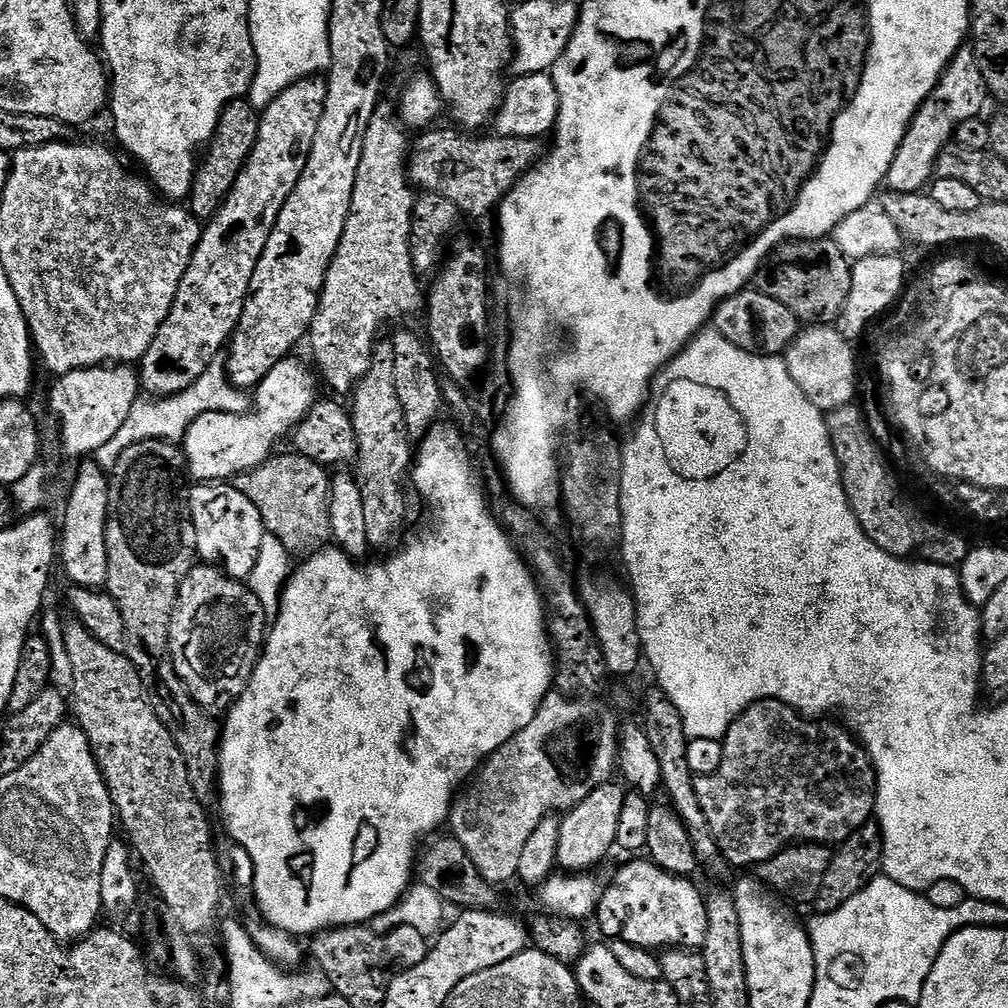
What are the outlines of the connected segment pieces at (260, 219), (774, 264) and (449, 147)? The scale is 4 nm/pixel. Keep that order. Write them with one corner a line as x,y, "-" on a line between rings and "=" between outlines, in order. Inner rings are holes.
323,75
308,76
291,84
270,106
260,112
260,129
254,142
254,150
238,174
224,205
214,219
203,225
200,241
190,258
186,274
178,286
178,294
170,306
170,314
162,322
150,350
138,362
140,387
149,397
173,396
189,388
208,369
210,362
225,351
239,326
243,306
247,300
255,267
266,248
267,239
274,230
282,206
290,198
294,186
302,178
310,150
314,146
314,134
318,134
318,122
322,122
322,110
326,106
328,81
=
835,239
785,242
764,261
758,273
758,290
782,302
808,326
832,326
846,306
852,281
852,264
838,250
=
440,127
421,131
417,140
415,137
407,163
408,178
417,189
437,192
454,202
465,217
484,216
491,208
493,211
542,156
539,139
490,134
479,140
479,135

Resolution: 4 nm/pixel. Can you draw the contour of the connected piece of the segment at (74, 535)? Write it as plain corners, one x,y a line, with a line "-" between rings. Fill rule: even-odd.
84,462
80,469
76,472
76,481
72,484
72,493
68,496
68,505
64,508
64,528
62,524
62,531
58,536
58,564
64,567
66,575
72,579
71,583
78,588
95,588
97,590
103,589
108,582
108,551
106,550
106,522
108,521
108,503
110,502
110,490
108,489
109,477
106,475
105,469
101,468
95,462

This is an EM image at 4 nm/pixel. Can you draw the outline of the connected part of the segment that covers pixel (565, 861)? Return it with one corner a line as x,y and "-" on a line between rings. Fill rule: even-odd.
609,782
598,786
578,806
563,813
558,834
557,865
568,874
584,874
595,864
604,860
604,852
616,848
618,834
618,817
622,814
622,802
626,795
625,789
619,783

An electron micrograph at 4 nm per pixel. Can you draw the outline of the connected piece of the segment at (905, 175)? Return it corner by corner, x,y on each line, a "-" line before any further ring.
971,47
959,48
956,57
940,75
940,81
924,99
904,132
902,146
898,146
898,154
894,154
894,162
888,171
887,187
898,193
921,191
933,179
938,154
942,154
942,150
953,143
962,122
983,113
984,103
989,103
989,100
986,78
982,78
982,70
978,70
978,58
972,53

